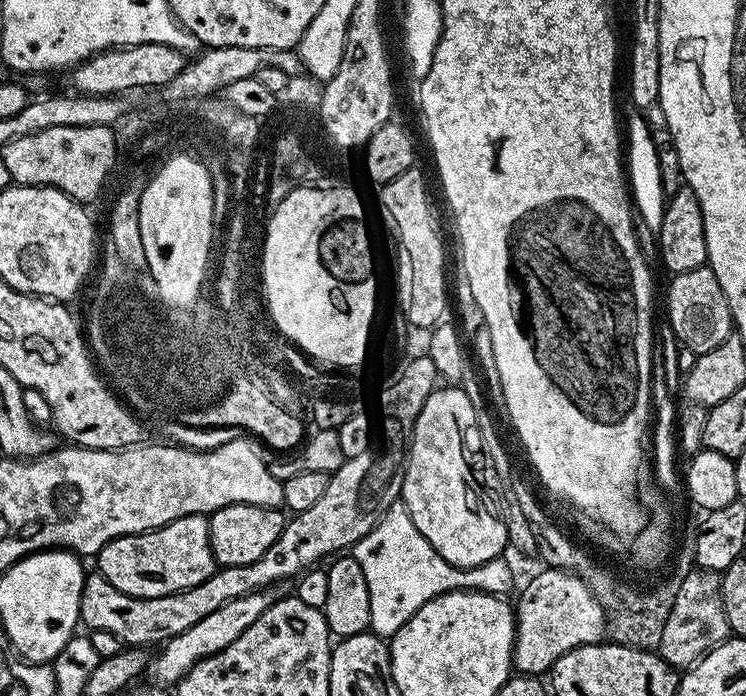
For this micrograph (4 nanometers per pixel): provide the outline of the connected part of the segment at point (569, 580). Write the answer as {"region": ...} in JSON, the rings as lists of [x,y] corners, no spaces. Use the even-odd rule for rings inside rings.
{"region":[[[545,567],[542,572],[538,573],[528,585],[520,592],[520,597],[514,600],[514,611],[516,614],[516,641],[512,647],[512,663],[514,665],[515,671],[517,673],[523,674],[525,676],[539,677],[541,674],[547,673],[554,666],[554,662],[558,658],[562,658],[570,650],[574,650],[578,646],[583,644],[598,644],[605,639],[606,636],[606,621],[605,621],[605,609],[604,605],[601,604],[601,597],[597,595],[595,591],[591,588],[588,589],[589,581],[583,576],[576,576],[572,572],[566,572],[562,569]]]}

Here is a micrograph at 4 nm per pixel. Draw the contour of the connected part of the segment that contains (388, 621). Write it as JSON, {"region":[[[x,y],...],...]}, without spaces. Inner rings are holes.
{"region":[[[400,502],[392,504],[374,530],[354,545],[354,555],[362,574],[366,574],[366,586],[370,586],[370,628],[381,638],[391,638],[419,608],[442,594],[461,590],[504,594],[512,584],[512,568],[507,559],[497,558],[477,568],[456,568],[446,562],[422,538]]]}

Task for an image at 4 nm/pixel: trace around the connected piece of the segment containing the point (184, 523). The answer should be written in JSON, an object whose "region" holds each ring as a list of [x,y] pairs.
{"region":[[[207,515],[178,518],[153,532],[114,538],[100,551],[99,560],[99,575],[104,576],[110,586],[143,600],[185,592],[187,588],[206,582],[218,567],[208,538]]]}

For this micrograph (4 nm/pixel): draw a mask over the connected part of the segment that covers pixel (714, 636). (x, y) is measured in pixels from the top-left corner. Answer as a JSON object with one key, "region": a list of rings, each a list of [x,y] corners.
{"region":[[[695,570],[686,578],[679,587],[678,596],[674,598],[673,609],[666,618],[666,624],[662,629],[662,638],[658,647],[658,655],[667,662],[671,668],[687,670],[693,668],[700,659],[710,650],[714,650],[723,640],[729,639],[728,619],[720,593],[721,573]]]}

